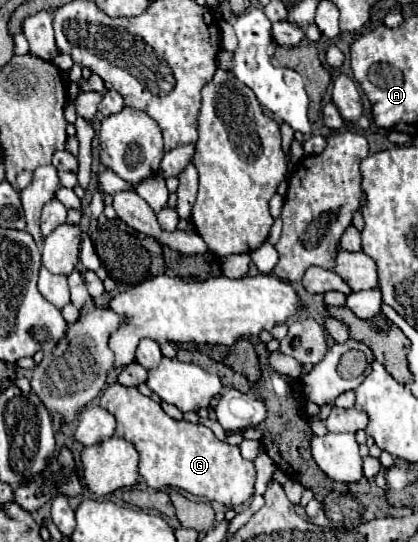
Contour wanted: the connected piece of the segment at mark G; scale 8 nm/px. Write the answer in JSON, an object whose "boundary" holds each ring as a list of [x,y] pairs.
{"boundary":[[[118,382],[102,392],[98,406],[116,418],[114,436],[128,440],[138,450],[138,472],[150,488],[182,488],[224,506],[240,506],[252,496],[256,478],[254,464],[240,456],[238,446],[218,440],[210,428],[184,420],[176,422],[158,402],[142,396],[138,388],[126,388]]]}

